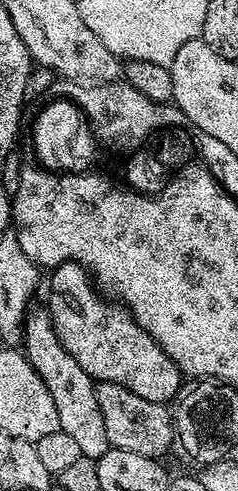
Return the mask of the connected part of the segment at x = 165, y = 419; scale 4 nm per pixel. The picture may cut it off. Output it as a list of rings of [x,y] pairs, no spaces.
[[[97,383],[95,401],[99,401],[99,413],[103,413],[103,425],[107,428],[110,447],[128,449],[130,453],[160,460],[165,457],[161,455],[168,453],[169,446],[174,446],[174,412],[166,404],[147,401],[139,397],[139,393],[131,393],[129,389],[114,383]]]

